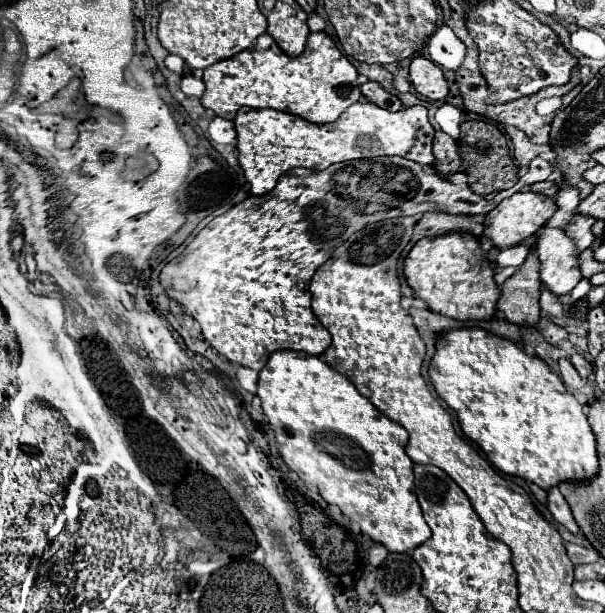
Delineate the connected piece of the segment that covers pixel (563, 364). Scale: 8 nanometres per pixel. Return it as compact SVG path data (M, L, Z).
M560 359L558 361L558 365L560 365L560 375L562 375L562 381L566 383L566 387L570 389L570 391L576 391L576 389L582 389L584 387L584 379L578 375L578 371L572 367L572 363L570 363L570 359Z

